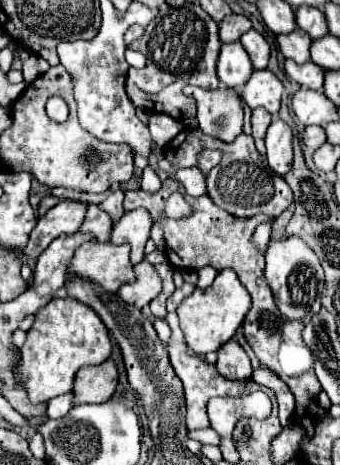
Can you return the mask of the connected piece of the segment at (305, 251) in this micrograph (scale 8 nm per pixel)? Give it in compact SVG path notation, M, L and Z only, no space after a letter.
M288 236L282 240L270 240L266 248L266 280L276 296L276 304L284 316L284 320L304 320L308 322L308 316L314 316L320 310L320 294L324 290L324 270L320 266L320 260L304 240L298 236Z

